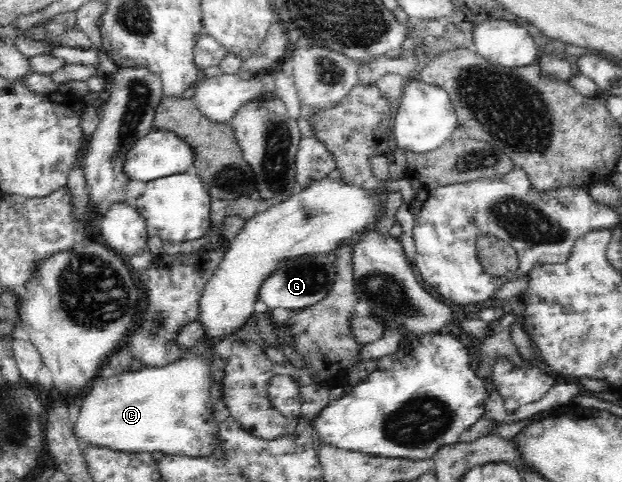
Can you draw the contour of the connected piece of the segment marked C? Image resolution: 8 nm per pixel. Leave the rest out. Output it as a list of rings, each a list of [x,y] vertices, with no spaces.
[[[191,355],[191,359],[179,359],[163,367],[144,367],[136,371],[125,371],[125,373],[119,373],[107,379],[93,379],[93,387],[83,397],[83,405],[73,425],[72,435],[75,439],[79,437],[79,439],[89,441],[91,445],[109,448],[113,451],[127,453],[162,451],[167,455],[186,455],[187,457],[207,455],[207,451],[211,451],[211,439],[215,439],[215,435],[211,435],[211,411],[207,411],[207,367],[203,367],[203,359],[195,359],[195,355]]]

